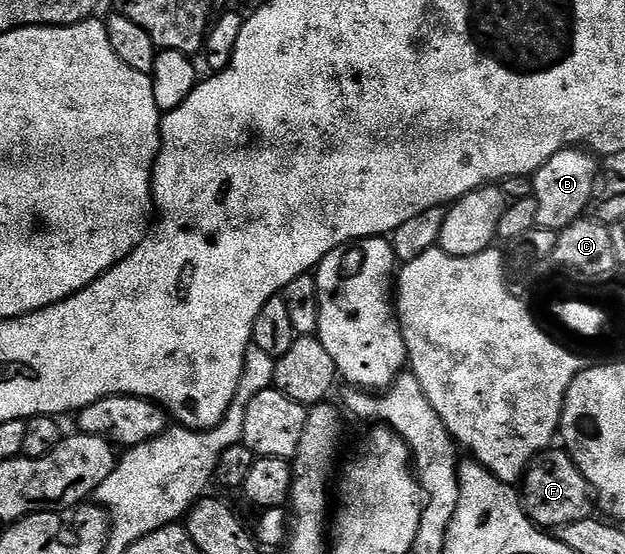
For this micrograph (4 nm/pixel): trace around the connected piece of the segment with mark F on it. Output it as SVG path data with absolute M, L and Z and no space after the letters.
M550 448L534 459L533 464L529 466L524 475L524 485L525 512L528 513L530 521L542 530L560 531L563 526L579 523L594 512L595 501L591 496L589 482L579 471L577 464L569 458L569 454L560 448Z

